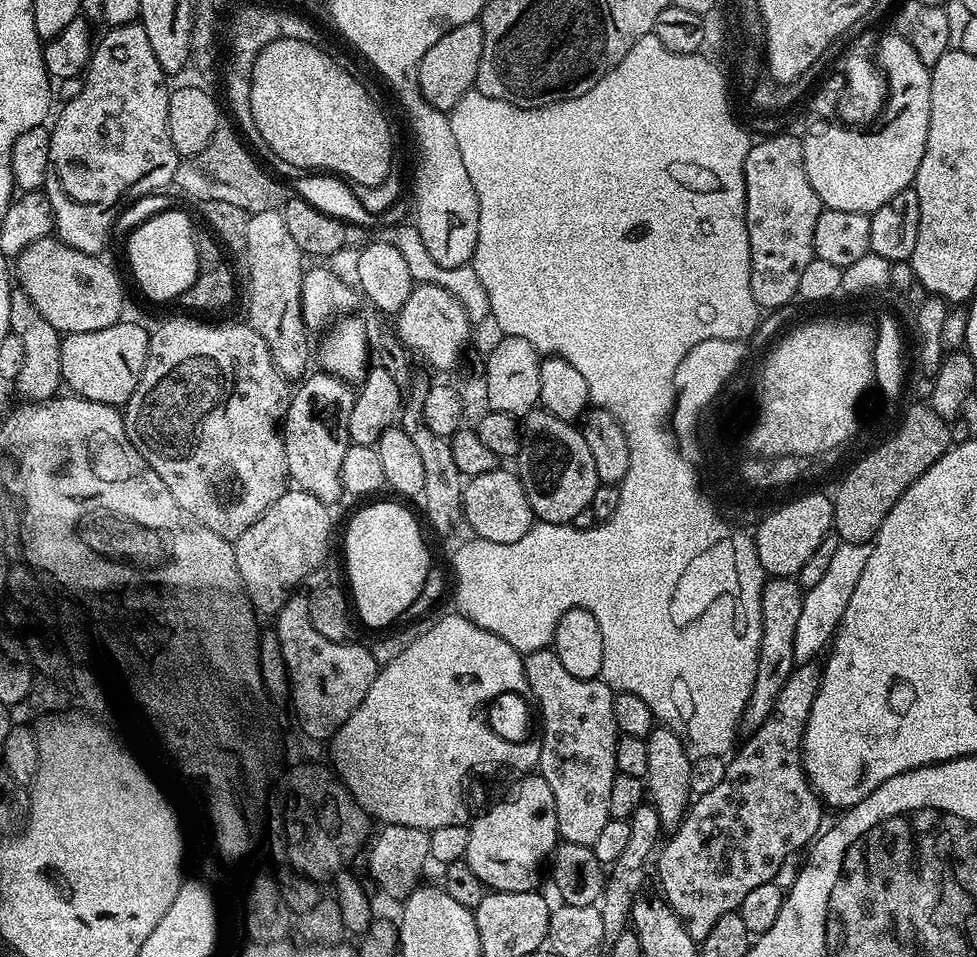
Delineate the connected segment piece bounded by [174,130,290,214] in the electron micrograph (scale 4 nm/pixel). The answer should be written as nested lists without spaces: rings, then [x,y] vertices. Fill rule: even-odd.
[[[235,131],[233,132],[216,132],[214,140],[210,146],[206,146],[206,150],[198,150],[198,154],[183,157],[176,166],[175,187],[180,187],[186,195],[193,196],[197,202],[230,202],[234,206],[242,206],[242,210],[249,214],[283,209],[284,203],[290,199],[289,189],[287,192],[283,182],[275,180],[248,153],[249,145]]]

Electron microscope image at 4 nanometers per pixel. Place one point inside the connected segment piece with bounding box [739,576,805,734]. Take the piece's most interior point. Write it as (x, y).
(782, 598)

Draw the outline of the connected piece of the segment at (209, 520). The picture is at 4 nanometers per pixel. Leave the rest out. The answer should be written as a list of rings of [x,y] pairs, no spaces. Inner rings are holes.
[[[180,315],[184,316],[151,329],[146,366],[138,386],[134,386],[134,394],[128,399],[126,419],[158,478],[170,486],[170,494],[178,498],[191,516],[235,542],[258,522],[258,518],[262,518],[266,510],[270,510],[270,506],[274,506],[274,502],[278,502],[278,498],[282,498],[284,492],[289,491],[282,425],[293,389],[288,377],[280,373],[262,334],[258,334],[251,324],[203,324],[200,320],[191,320],[188,317],[191,315]],[[244,464],[252,464],[252,476],[241,478],[236,500],[227,500],[220,493],[220,479],[227,472],[242,471]]]

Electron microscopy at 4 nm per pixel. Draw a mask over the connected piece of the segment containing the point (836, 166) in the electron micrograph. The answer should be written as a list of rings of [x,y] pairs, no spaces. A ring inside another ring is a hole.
[[[884,36],[878,41],[878,47],[888,60],[888,72],[892,72],[892,104],[879,130],[872,132],[872,136],[860,136],[860,132],[812,124],[814,132],[802,132],[806,174],[824,208],[871,214],[878,206],[890,202],[894,194],[913,187],[918,162],[922,162],[926,134],[930,130],[932,73],[929,65],[918,58],[914,46],[901,36]]]

